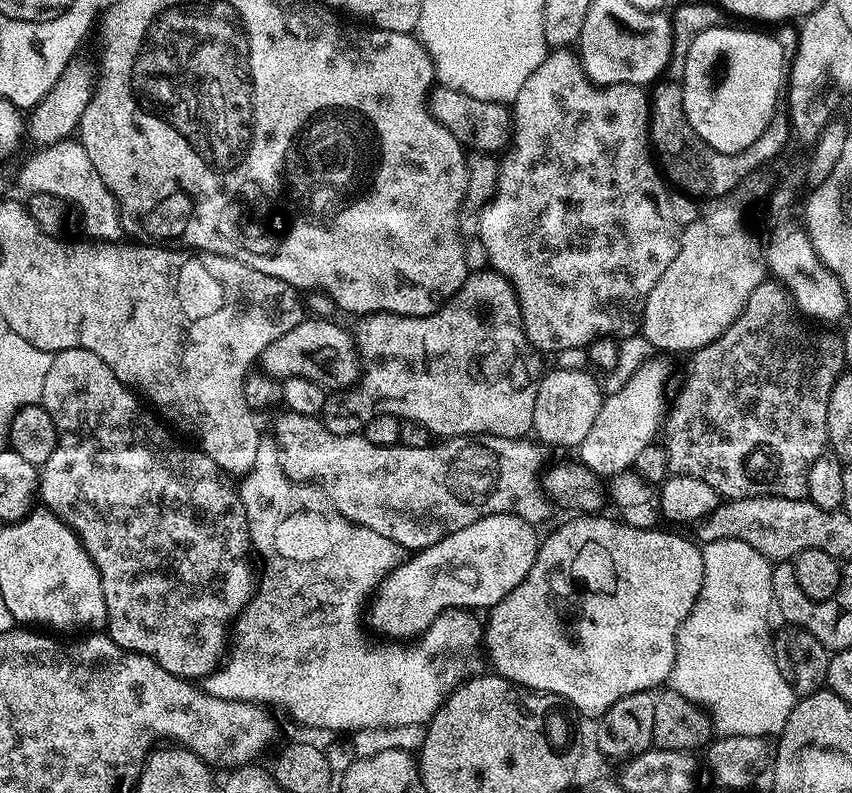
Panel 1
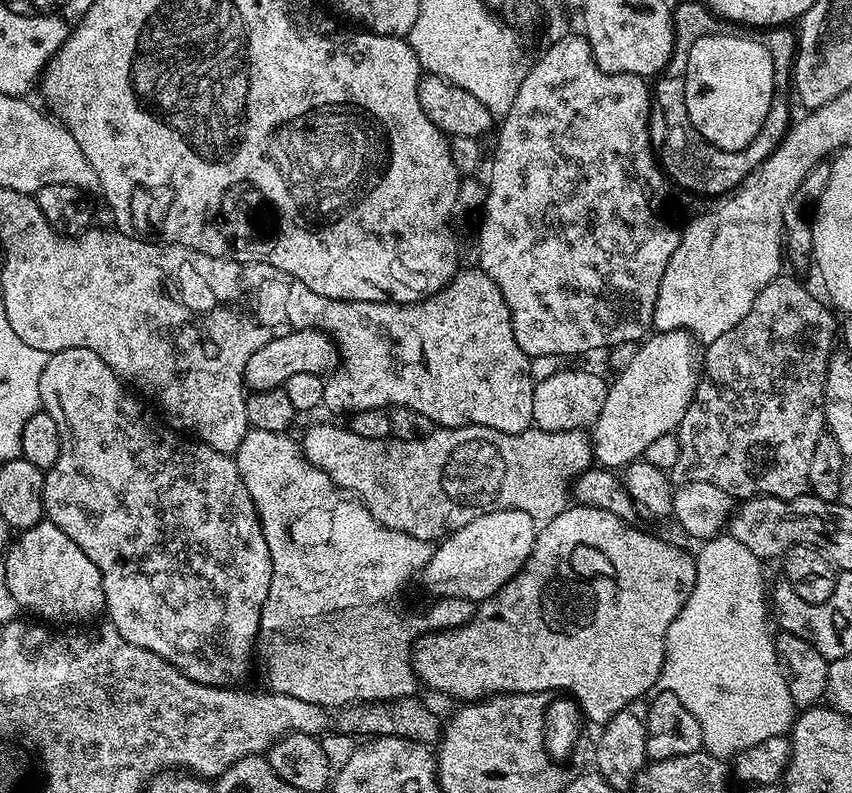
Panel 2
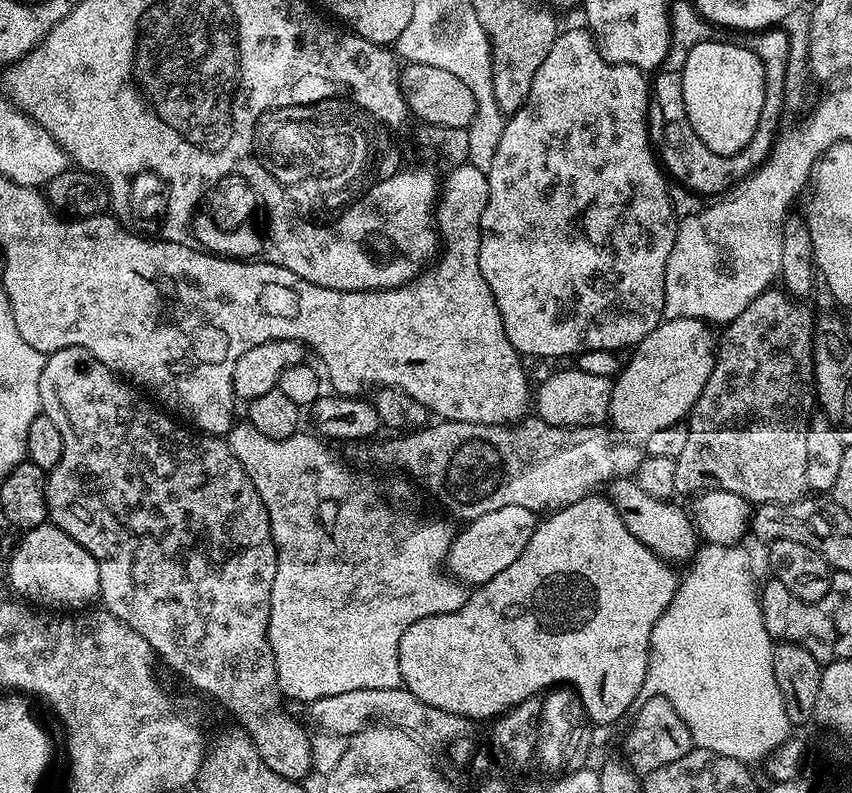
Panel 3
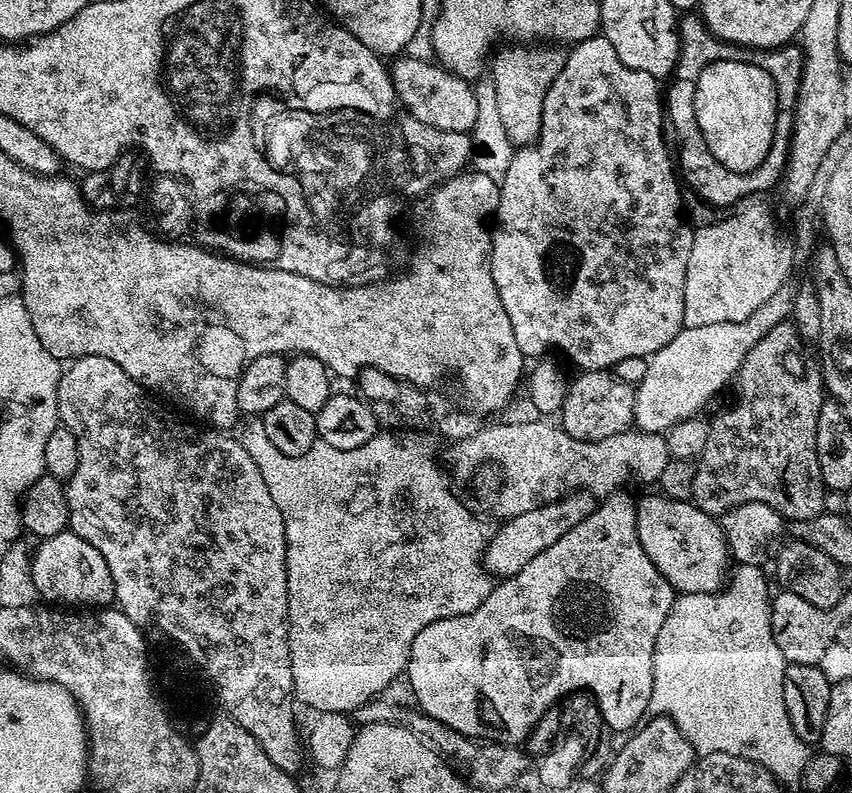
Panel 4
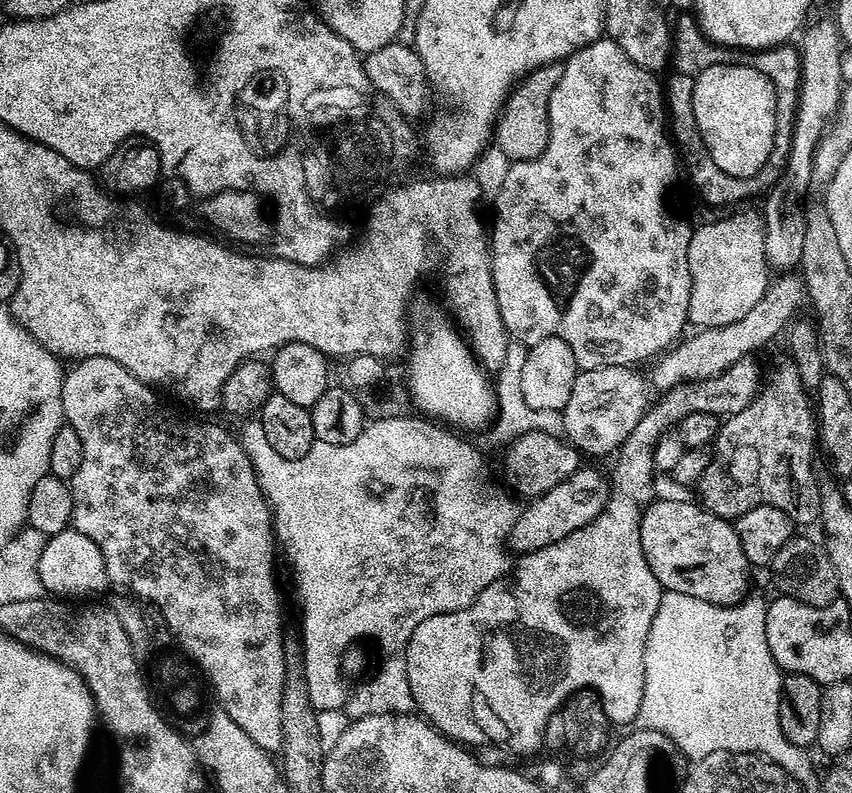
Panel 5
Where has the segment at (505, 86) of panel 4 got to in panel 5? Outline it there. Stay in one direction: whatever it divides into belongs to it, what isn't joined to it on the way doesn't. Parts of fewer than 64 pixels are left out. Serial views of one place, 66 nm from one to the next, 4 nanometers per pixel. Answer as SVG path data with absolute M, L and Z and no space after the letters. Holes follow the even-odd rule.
M560 64L536 68L509 93L497 117L494 142L511 162L533 160L546 148L549 142L549 96L562 78L562 70L563 65Z

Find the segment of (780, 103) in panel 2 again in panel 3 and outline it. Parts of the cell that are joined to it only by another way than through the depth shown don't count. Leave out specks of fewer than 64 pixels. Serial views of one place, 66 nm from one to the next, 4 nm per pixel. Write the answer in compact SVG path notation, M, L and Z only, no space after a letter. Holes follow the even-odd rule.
M772 28L759 35L760 40L751 41L751 48L760 57L764 70L764 96L762 111L758 118L758 126L751 138L751 142L740 152L732 156L718 155L716 160L720 160L720 184L708 184L708 188L697 188L695 195L698 196L718 196L729 191L752 171L755 171L771 155L771 150L775 144L781 125L780 120L784 114L784 94L785 94L785 74L786 66L789 62L792 40L783 29Z

